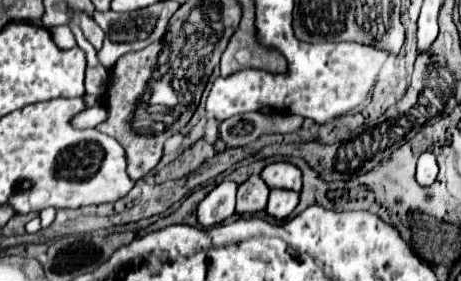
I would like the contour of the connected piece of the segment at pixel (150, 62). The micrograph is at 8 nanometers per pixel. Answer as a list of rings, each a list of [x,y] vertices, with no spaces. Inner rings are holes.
[[[162,43],[160,45],[150,45],[144,51],[136,51],[130,55],[124,55],[118,59],[118,63],[112,69],[112,83],[108,83],[108,95],[106,95],[106,111],[108,111],[108,119],[104,123],[100,123],[96,129],[100,133],[106,133],[110,137],[114,137],[126,151],[126,171],[128,177],[132,181],[138,181],[140,177],[144,177],[150,169],[156,167],[156,163],[162,157],[162,147],[164,141],[182,131],[182,127],[190,121],[192,113],[196,111],[198,103],[200,103],[200,89],[204,89],[202,85],[194,85],[196,91],[192,91],[190,85],[186,85],[186,93],[178,95],[178,103],[174,107],[168,105],[160,105],[160,103],[152,103],[152,77],[156,71],[156,61],[158,55],[162,51]]]

